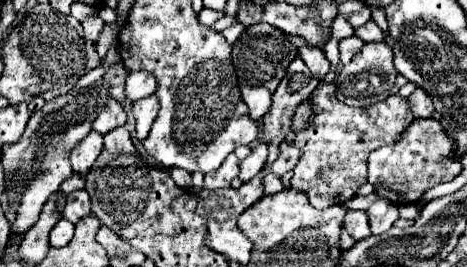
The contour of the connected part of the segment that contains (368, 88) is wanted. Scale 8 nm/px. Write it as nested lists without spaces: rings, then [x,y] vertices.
[[[385,41],[365,43],[363,49],[351,59],[351,63],[343,65],[339,77],[337,77],[337,99],[351,107],[369,107],[377,101],[383,101],[391,95],[391,89],[395,85],[397,69],[393,67],[393,51]]]

